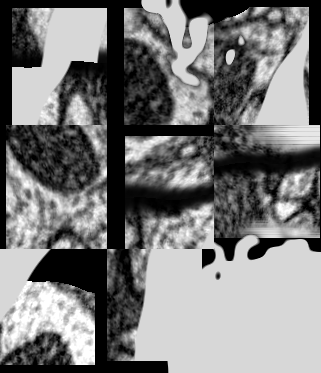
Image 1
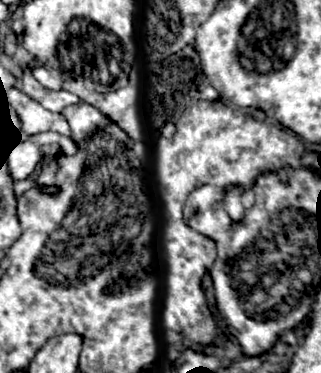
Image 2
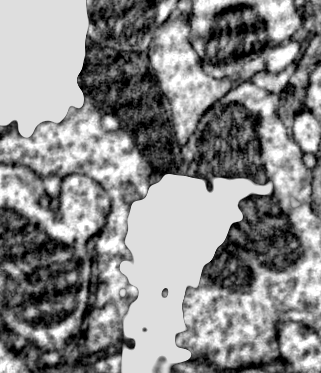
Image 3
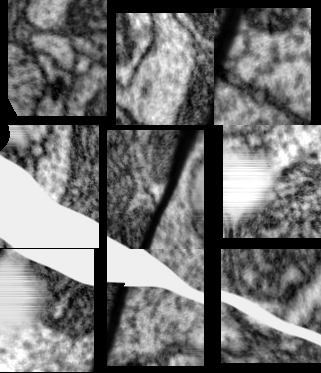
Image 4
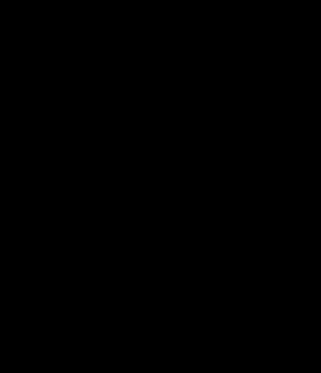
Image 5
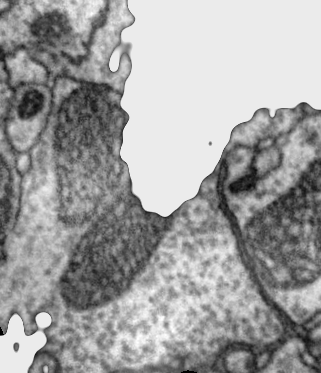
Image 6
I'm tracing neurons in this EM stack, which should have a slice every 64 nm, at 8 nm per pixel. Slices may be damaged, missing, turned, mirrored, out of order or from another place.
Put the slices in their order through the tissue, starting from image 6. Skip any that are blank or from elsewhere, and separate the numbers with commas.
6, 4, 3, 2, 1

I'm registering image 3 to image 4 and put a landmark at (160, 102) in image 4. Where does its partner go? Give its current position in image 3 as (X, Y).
(185, 91)

